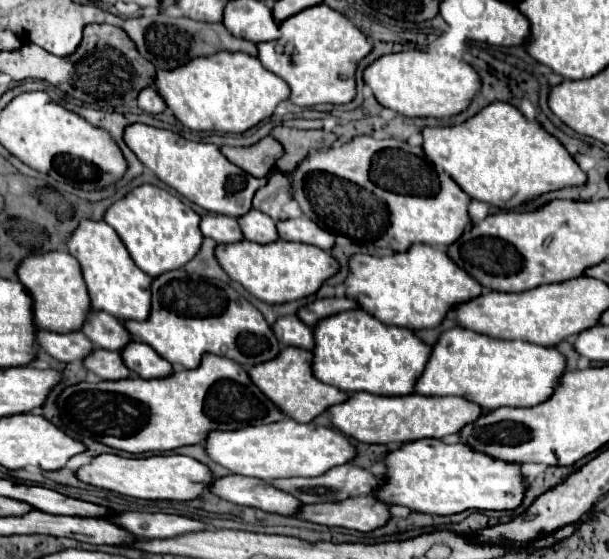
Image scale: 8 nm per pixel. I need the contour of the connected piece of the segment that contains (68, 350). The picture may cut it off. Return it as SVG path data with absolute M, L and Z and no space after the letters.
M41 329L37 333L37 343L39 343L41 351L49 353L51 357L55 357L57 361L63 361L63 363L83 361L95 349L93 343L81 331L61 335L61 333Z

